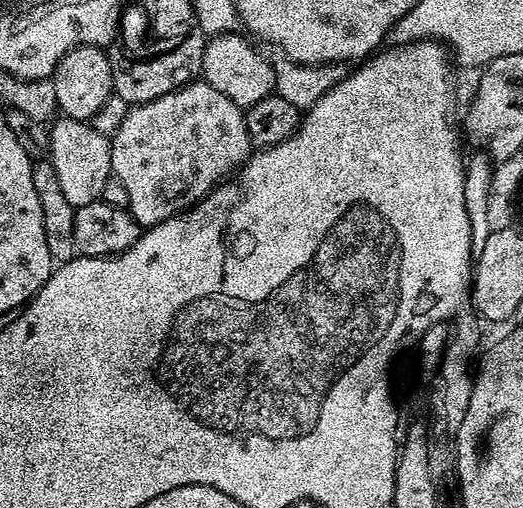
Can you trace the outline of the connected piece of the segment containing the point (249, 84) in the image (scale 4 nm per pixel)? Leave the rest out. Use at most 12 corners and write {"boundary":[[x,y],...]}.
{"boundary":[[240,32],[205,41],[200,73],[241,108],[278,86]]}

